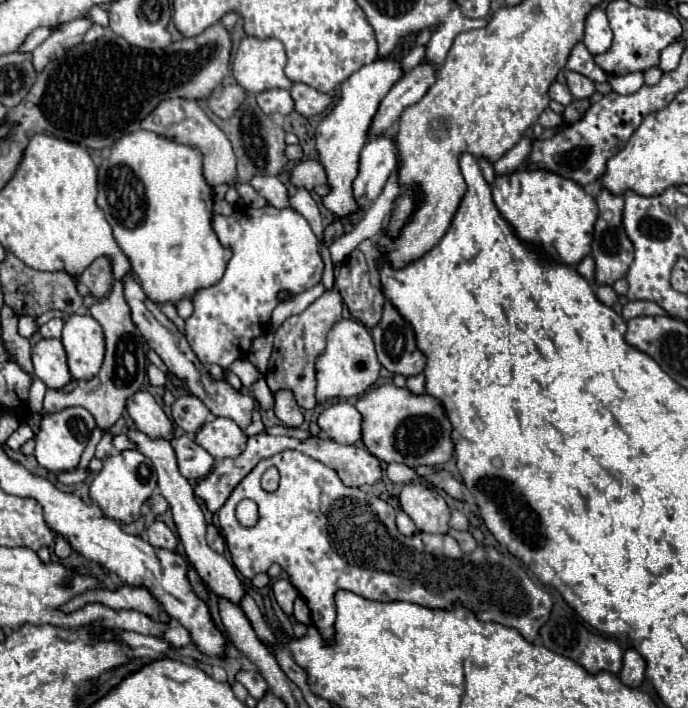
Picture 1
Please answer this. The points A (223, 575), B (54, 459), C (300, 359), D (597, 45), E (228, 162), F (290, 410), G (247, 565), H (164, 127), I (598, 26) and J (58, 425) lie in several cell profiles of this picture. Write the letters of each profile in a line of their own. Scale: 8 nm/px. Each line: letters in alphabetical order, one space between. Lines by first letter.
A
B J
C
D I
E H
F
G

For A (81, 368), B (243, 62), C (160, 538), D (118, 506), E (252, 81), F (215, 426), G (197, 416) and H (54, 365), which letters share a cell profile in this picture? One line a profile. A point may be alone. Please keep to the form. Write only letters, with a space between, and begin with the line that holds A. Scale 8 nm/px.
A
B E
C
D
F
G
H

